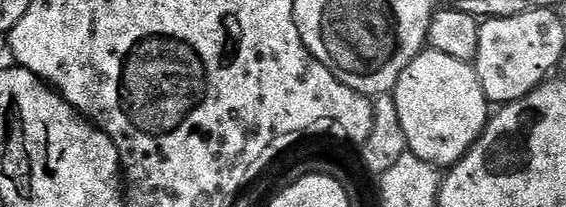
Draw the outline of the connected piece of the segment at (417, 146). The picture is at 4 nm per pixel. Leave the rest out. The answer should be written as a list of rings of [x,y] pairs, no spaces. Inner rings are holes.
[[[425,51],[417,55],[402,71],[398,79],[394,96],[397,103],[398,117],[408,144],[407,152],[435,167],[451,167],[472,151],[474,143],[480,140],[490,120],[490,103],[482,91],[482,83],[478,79],[475,68],[467,61],[450,59],[450,55],[442,55],[435,51]]]

